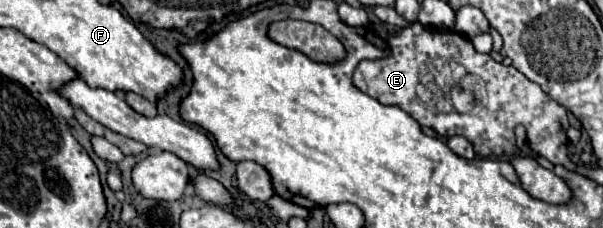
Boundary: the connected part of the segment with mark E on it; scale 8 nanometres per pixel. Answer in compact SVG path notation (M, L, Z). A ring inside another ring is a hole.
M419 21L409 23L407 27L399 29L397 33L387 37L387 43L391 47L391 55L385 59L363 60L353 73L353 83L363 93L371 95L383 105L395 105L407 111L415 121L421 125L427 125L435 129L443 137L463 135L473 147L479 157L513 157L517 153L515 143L515 127L523 125L527 139L525 145L531 153L545 157L553 165L563 165L567 169L575 169L567 155L567 109L559 105L553 97L549 97L537 83L529 81L523 73L519 73L515 67L505 67L503 63L497 63L491 59L491 55L475 51L473 43L455 31L437 31L421 25ZM451 62L460 63L466 68L466 75L455 83L462 89L472 92L472 79L483 77L487 83L487 95L489 103L479 113L433 113L429 111L419 95L419 75L425 65L437 63L439 67Z

